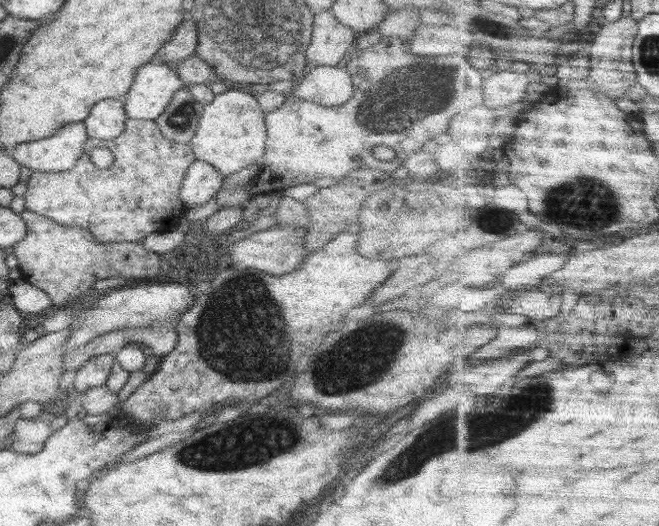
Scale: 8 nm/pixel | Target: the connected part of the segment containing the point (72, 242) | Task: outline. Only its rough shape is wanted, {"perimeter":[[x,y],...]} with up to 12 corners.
{"perimeter":[[22,211],[12,247],[53,305],[104,278],[152,278],[156,253]]}

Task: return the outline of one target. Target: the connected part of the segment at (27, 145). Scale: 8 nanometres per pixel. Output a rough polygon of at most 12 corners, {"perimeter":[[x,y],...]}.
{"perimeter":[[72,122],[17,144],[11,158],[32,173],[76,165],[88,139]]}

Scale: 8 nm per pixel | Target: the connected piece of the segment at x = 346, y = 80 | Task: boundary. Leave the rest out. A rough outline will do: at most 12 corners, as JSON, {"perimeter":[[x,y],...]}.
{"perimeter":[[310,66],[291,94],[320,106],[353,95],[344,66]]}

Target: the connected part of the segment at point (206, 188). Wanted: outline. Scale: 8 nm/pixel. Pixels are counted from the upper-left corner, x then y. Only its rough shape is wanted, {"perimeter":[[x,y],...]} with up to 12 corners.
{"perimeter":[[195,160],[179,198],[187,209],[215,197],[223,181],[213,167]]}

